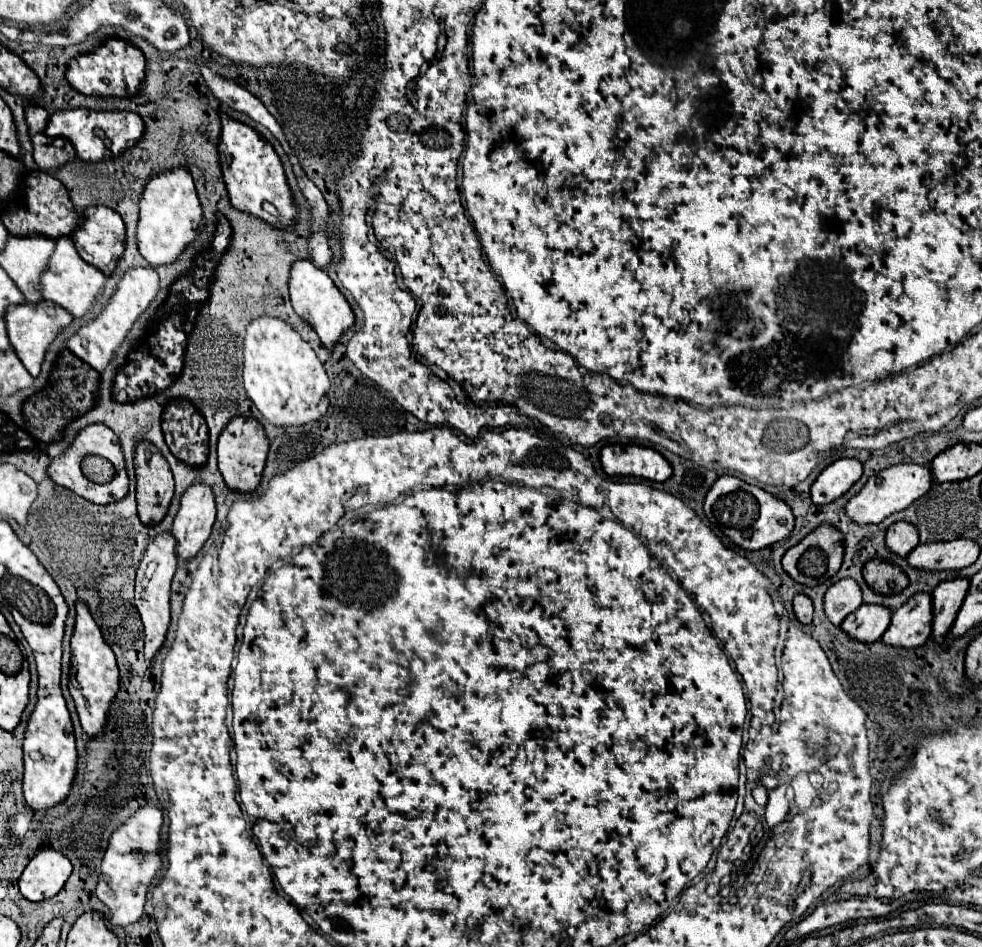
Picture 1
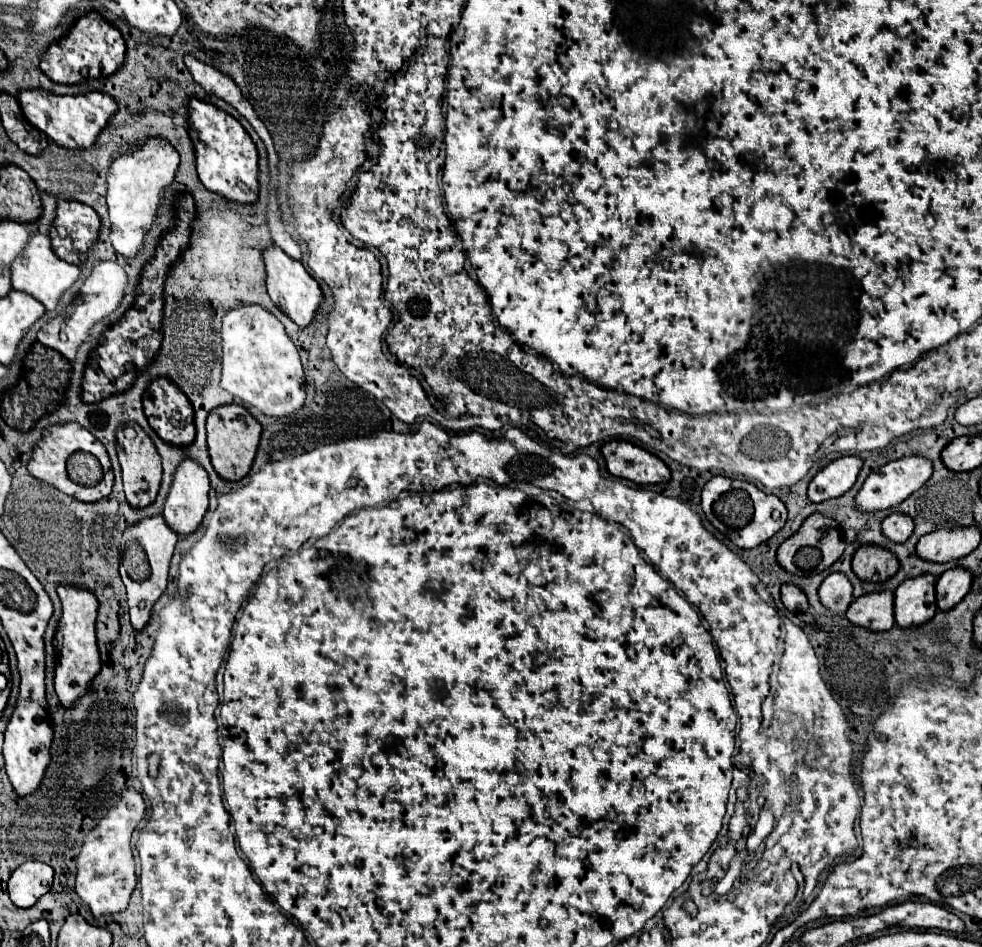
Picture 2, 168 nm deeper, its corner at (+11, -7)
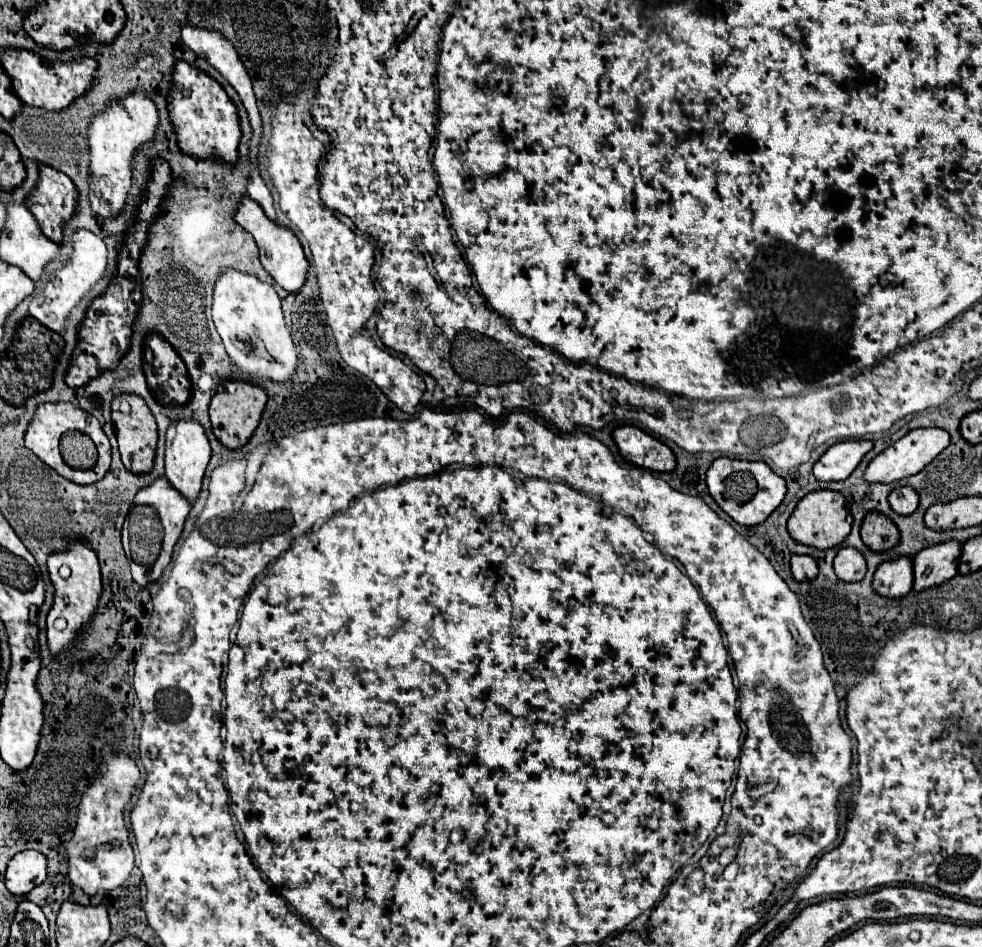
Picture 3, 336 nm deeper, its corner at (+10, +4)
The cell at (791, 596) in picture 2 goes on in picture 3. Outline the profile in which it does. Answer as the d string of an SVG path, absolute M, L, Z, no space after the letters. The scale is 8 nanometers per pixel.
M791 555L791 571L797 581L813 579L819 573L817 561L811 555Z

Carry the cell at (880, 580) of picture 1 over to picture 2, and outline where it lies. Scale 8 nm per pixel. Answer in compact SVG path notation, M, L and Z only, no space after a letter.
M858 548L852 558L852 570L864 582L886 582L898 572L898 560L884 548Z

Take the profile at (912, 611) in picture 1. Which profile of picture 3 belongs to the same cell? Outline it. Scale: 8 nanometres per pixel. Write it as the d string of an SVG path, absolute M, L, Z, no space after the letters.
M945 541L931 545L913 557L915 583L913 589L927 589L931 585L941 585L957 573L961 557L959 541Z

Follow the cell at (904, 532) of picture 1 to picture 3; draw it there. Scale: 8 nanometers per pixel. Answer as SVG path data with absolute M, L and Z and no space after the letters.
M895 487L889 495L889 503L895 513L911 515L919 505L919 495L913 487Z

